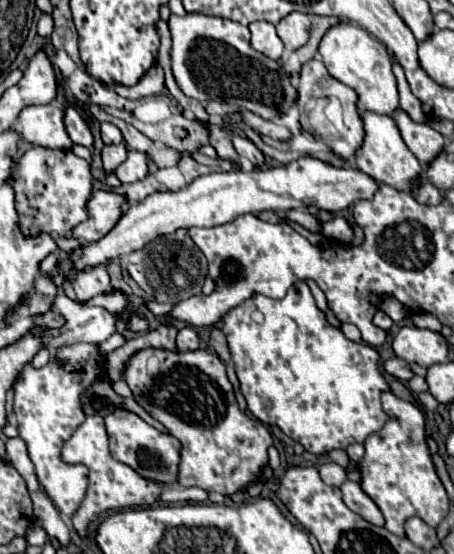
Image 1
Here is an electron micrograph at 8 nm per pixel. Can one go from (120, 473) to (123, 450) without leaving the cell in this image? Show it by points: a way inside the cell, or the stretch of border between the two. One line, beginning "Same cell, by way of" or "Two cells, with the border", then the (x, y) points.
Two cells, with the border (104, 417), (107, 434), (109, 435), (111, 456), (115, 460), (131, 466), (143, 478), (164, 482), (167, 485)

